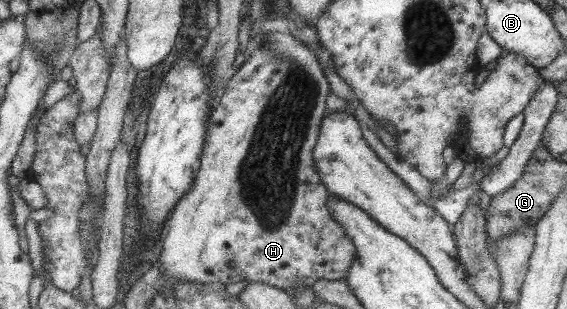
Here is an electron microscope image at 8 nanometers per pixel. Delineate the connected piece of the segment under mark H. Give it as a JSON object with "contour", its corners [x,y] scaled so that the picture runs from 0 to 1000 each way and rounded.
{"contour":[[[490,100],[474,107],[474,113],[467,120],[467,133],[457,136],[457,152],[453,152],[453,159],[439,178],[439,191],[432,197],[425,217],[422,217],[414,239],[411,239],[409,252],[402,252],[395,301],[388,317],[388,337],[383,337],[383,343],[374,350],[372,379],[367,385],[365,414],[362,414],[360,466],[354,472],[353,537],[347,547],[344,576],[340,579],[340,595],[333,605],[333,618],[330,618],[330,625],[326,625],[326,631],[312,650],[312,667],[309,667],[305,683],[302,683],[300,706],[291,725],[295,731],[295,761],[289,777],[284,777],[284,816],[279,841],[284,851],[284,871],[298,890],[298,909],[305,913],[312,932],[319,935],[326,926],[326,913],[330,909],[333,909],[333,916],[376,916],[386,909],[390,919],[402,922],[411,913],[425,913],[425,906],[437,906],[439,913],[457,909],[474,922],[485,922],[489,932],[506,939],[510,932],[520,932],[520,922],[538,922],[538,929],[547,929],[561,900],[571,900],[573,906],[601,906],[612,893],[616,858],[623,851],[623,832],[630,825],[630,803],[623,796],[623,783],[619,783],[619,777],[612,767],[612,757],[608,757],[608,738],[605,738],[605,731],[598,731],[598,725],[587,712],[587,699],[580,693],[580,673],[573,667],[573,650],[580,644],[580,621],[571,605],[564,563],[559,560],[557,518],[552,508],[552,476],[557,472],[559,434],[564,434],[566,382],[570,382],[570,369],[575,369],[570,356],[575,356],[573,317],[577,317],[577,298],[580,298],[577,259],[573,259],[573,246],[570,246],[570,233],[566,233],[566,214],[563,214],[563,201],[559,201],[559,188],[556,188],[552,165],[541,159],[531,133],[522,129],[511,107],[503,110]]]}

